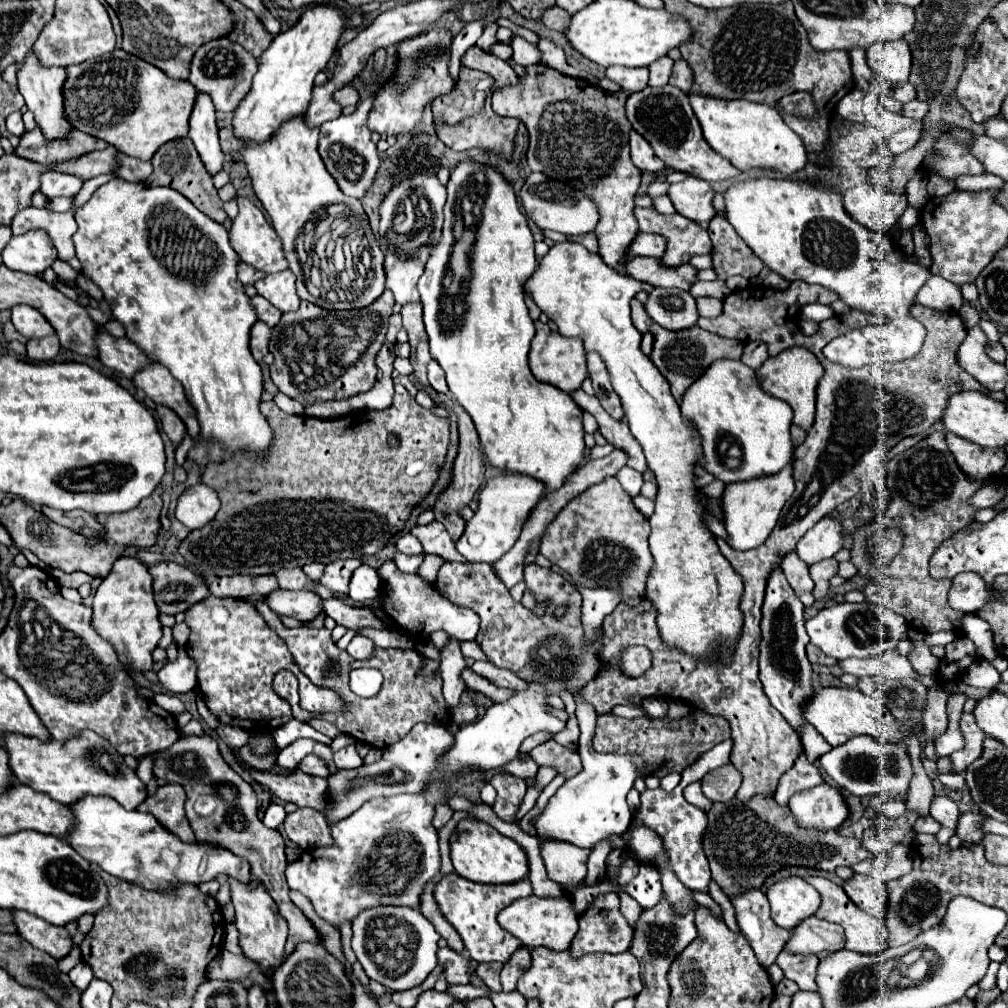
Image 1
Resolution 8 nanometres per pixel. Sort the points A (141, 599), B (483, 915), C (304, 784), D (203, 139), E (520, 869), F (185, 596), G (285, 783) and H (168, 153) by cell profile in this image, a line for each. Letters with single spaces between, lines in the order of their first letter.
A
B
C G
D
E
F
H

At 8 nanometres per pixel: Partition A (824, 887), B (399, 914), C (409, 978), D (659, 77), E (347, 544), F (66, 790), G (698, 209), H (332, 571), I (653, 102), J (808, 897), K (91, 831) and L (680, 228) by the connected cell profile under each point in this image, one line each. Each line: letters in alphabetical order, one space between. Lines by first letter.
A
B C
D
E
F
G
H
I
J
K
L

